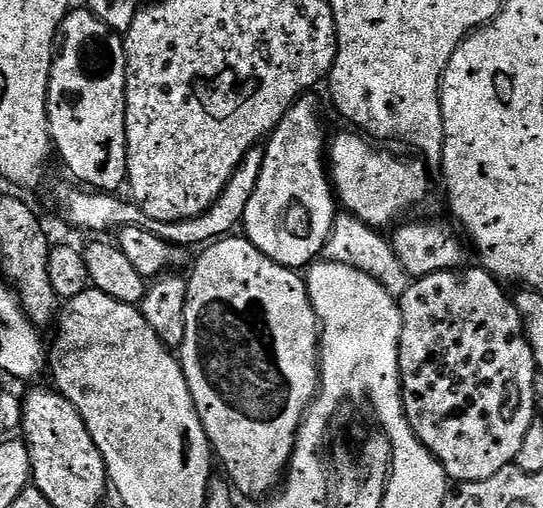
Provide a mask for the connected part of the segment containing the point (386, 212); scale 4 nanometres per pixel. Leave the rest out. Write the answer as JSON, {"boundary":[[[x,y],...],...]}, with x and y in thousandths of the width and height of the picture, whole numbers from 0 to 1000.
{"boundary":[[[630,260],[611,276],[604,291],[604,339],[628,407],[632,402],[630,409],[639,419],[659,425],[678,447],[711,453],[716,441],[731,443],[746,417],[783,398],[792,378],[792,354],[785,348],[786,325],[775,313],[738,315],[718,299],[702,299],[687,291],[696,287],[672,266],[652,260]]]}

